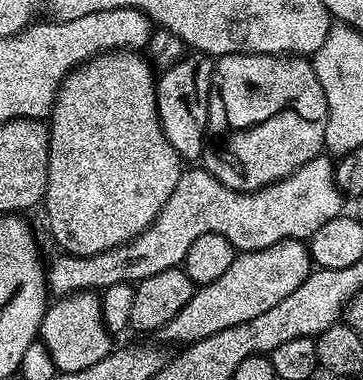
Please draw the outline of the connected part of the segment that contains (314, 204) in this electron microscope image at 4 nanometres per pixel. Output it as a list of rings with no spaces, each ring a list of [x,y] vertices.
[[[327,155],[314,157],[306,166],[294,170],[286,178],[274,182],[270,186],[260,188],[256,192],[236,192],[232,188],[222,186],[218,178],[211,176],[203,166],[192,166],[189,170],[181,171],[178,186],[174,186],[174,194],[170,194],[166,206],[154,218],[154,222],[142,234],[124,244],[121,248],[111,248],[106,252],[99,252],[97,256],[70,256],[59,254],[46,268],[48,291],[53,297],[73,296],[76,292],[90,292],[103,290],[115,284],[135,285],[146,278],[154,278],[154,274],[162,274],[162,270],[179,268],[186,258],[186,250],[190,250],[194,238],[202,234],[222,234],[222,238],[229,240],[241,252],[262,250],[266,246],[274,246],[283,240],[307,241],[314,234],[314,230],[322,227],[322,222],[330,222],[330,218],[341,215],[340,208],[346,203],[345,197],[336,189],[336,165]]]

